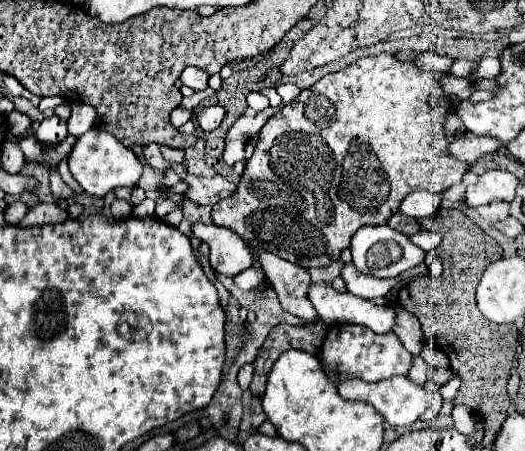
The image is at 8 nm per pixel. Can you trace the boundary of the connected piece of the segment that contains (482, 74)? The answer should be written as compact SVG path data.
M487 57L487 59L481 59L477 61L475 69L471 71L469 75L469 81L479 81L479 79L495 79L501 71L501 65L499 65L499 59L493 59L493 57Z

